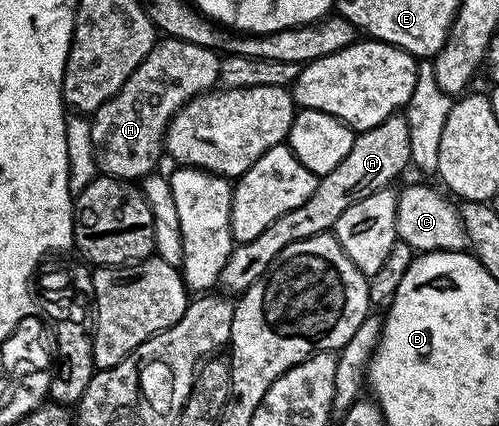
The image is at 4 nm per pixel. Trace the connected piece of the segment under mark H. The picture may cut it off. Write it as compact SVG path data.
M163 37L155 44L155 48L129 73L129 81L121 85L121 89L101 109L97 109L90 116L91 136L95 150L95 166L104 175L111 175L115 179L128 181L142 181L144 177L152 174L159 163L159 158L165 155L165 140L167 127L172 117L198 95L212 90L219 81L220 56L212 48L193 45L184 39Z

